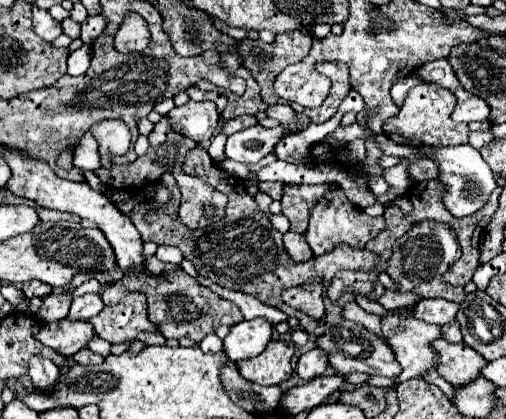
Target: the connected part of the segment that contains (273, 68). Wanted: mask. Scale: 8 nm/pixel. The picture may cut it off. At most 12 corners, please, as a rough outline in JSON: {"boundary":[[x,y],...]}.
{"boundary":[[279,33],[273,43],[235,41],[243,67],[267,105],[285,103],[273,81],[289,63],[305,59],[313,37]]}

